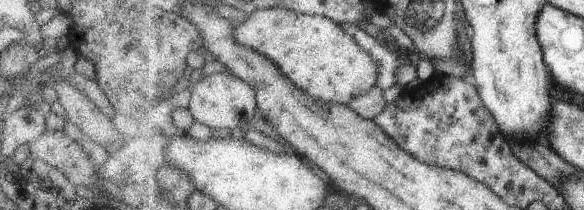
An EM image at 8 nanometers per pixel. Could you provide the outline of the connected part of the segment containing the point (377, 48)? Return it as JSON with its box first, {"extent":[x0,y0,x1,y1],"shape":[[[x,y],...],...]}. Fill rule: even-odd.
{"extent":[338,24,412,91],"shape":[[[338,24],[340,26],[340,28],[342,28],[342,30],[344,30],[345,34],[348,34],[348,36],[352,36],[352,38],[354,38],[354,40],[356,40],[356,44],[358,44],[358,46],[360,46],[360,48],[362,48],[362,50],[364,50],[364,52],[368,52],[368,54],[370,54],[370,56],[372,56],[372,58],[374,58],[374,62],[376,62],[376,64],[378,64],[378,80],[376,80],[376,84],[375,86],[378,86],[378,88],[380,88],[380,90],[385,91],[386,89],[391,88],[392,86],[396,85],[397,83],[397,78],[396,78],[396,72],[397,72],[397,68],[401,65],[403,65],[404,63],[406,63],[407,61],[411,61],[412,60],[407,60],[404,57],[404,54],[400,54],[398,53],[397,50],[389,50],[387,47],[379,44],[373,37],[371,37],[370,35],[368,35],[367,33],[365,33],[364,31],[360,30],[358,27],[356,27],[355,25],[349,25],[349,24]]]}

